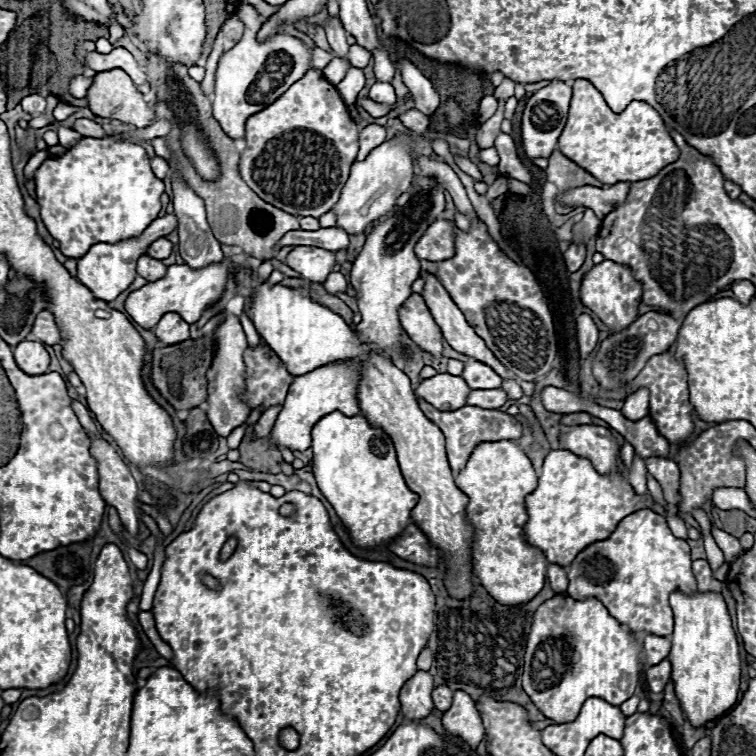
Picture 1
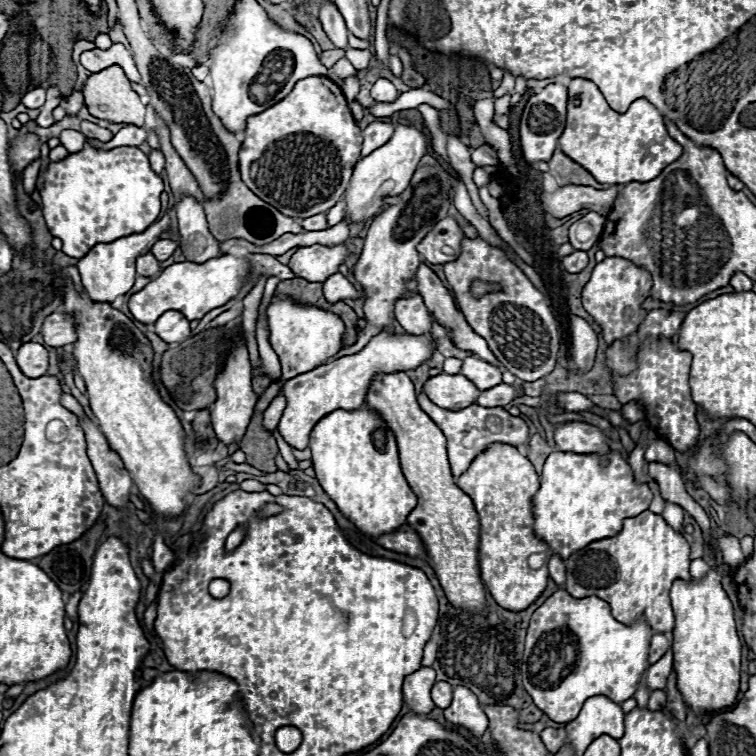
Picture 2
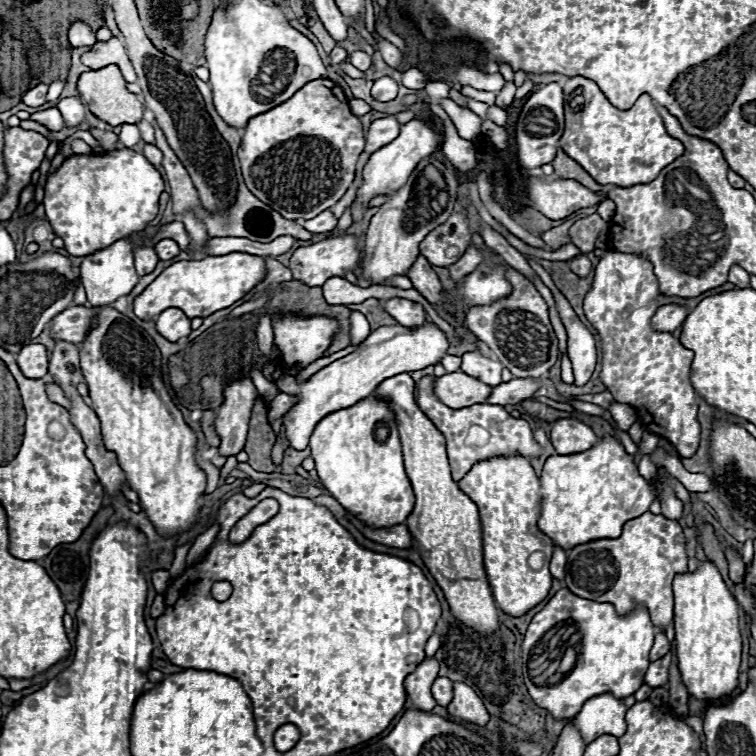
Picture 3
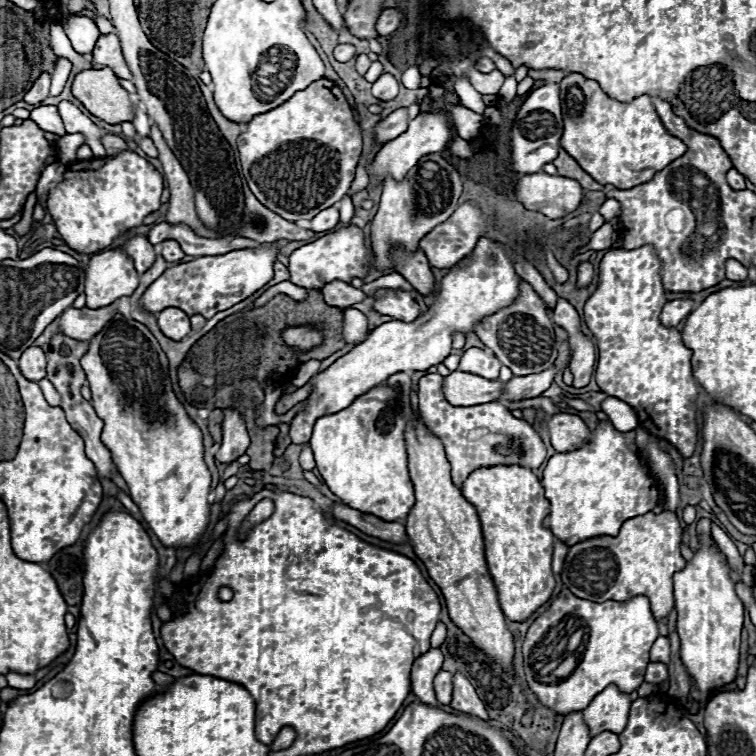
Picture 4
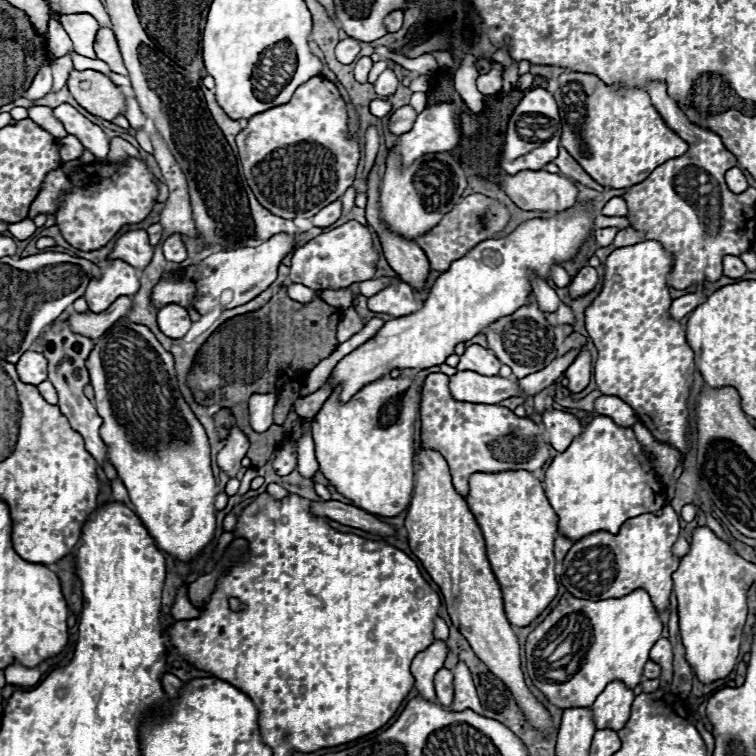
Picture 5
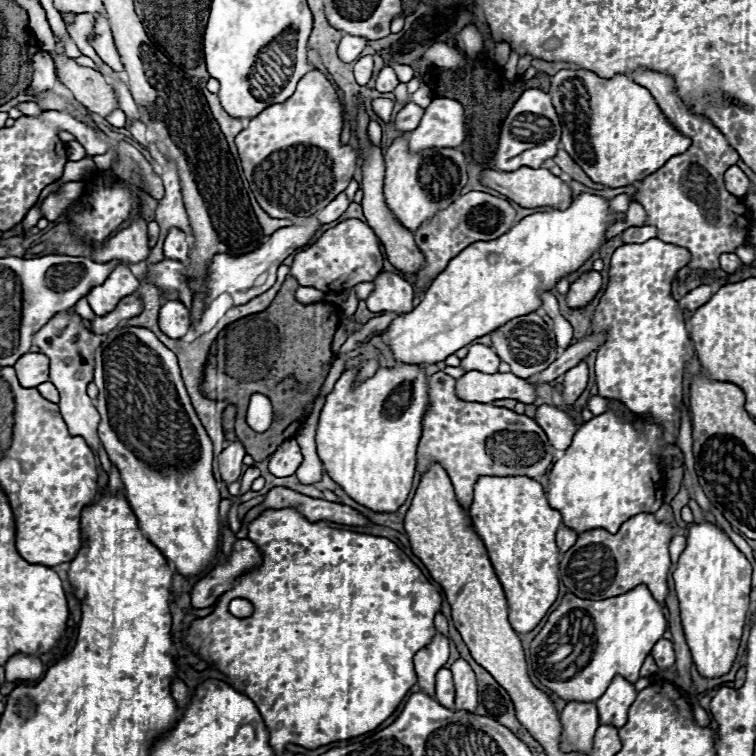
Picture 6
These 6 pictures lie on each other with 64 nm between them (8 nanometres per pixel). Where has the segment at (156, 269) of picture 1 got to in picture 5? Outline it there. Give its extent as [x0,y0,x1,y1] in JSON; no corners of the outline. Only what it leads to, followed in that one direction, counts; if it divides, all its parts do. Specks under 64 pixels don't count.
[106,230,152,268]

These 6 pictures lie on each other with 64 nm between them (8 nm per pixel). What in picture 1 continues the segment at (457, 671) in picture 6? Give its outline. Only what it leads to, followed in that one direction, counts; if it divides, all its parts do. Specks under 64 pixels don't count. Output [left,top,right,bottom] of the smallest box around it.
[442,692,484,748]

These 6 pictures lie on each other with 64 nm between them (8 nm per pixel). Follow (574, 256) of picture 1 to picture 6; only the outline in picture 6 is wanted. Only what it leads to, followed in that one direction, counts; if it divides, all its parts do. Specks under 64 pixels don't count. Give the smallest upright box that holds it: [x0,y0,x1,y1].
[566,270,602,308]

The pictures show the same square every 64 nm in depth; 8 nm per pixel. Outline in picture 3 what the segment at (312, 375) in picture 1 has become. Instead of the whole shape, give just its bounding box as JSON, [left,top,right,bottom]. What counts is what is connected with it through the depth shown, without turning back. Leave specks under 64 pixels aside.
[276,322,448,450]

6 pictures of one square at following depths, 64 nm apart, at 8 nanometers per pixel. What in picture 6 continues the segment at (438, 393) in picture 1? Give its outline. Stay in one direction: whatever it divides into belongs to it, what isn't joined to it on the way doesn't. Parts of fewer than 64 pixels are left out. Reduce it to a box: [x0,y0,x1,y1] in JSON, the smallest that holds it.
[456,370,536,404]

